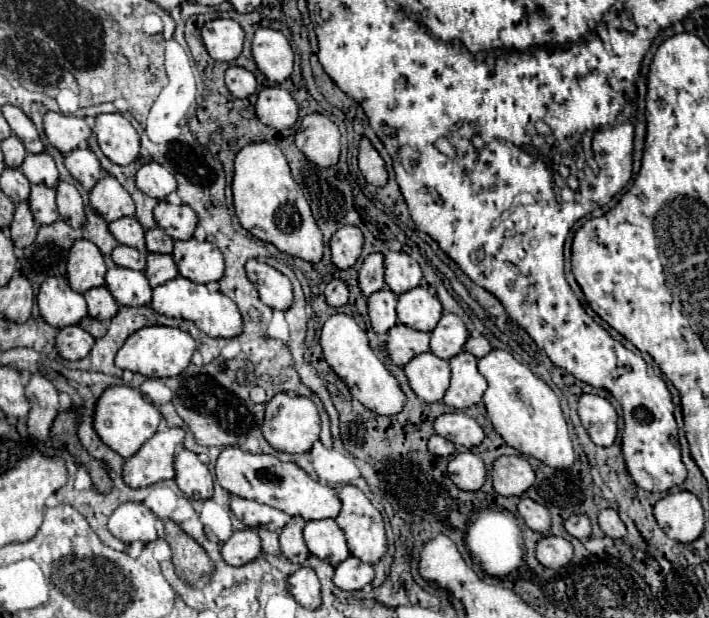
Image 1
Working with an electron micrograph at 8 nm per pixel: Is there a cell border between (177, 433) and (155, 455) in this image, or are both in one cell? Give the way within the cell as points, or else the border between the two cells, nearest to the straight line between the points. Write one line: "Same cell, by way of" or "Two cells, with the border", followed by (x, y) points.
Same cell, by way of (161, 452)

